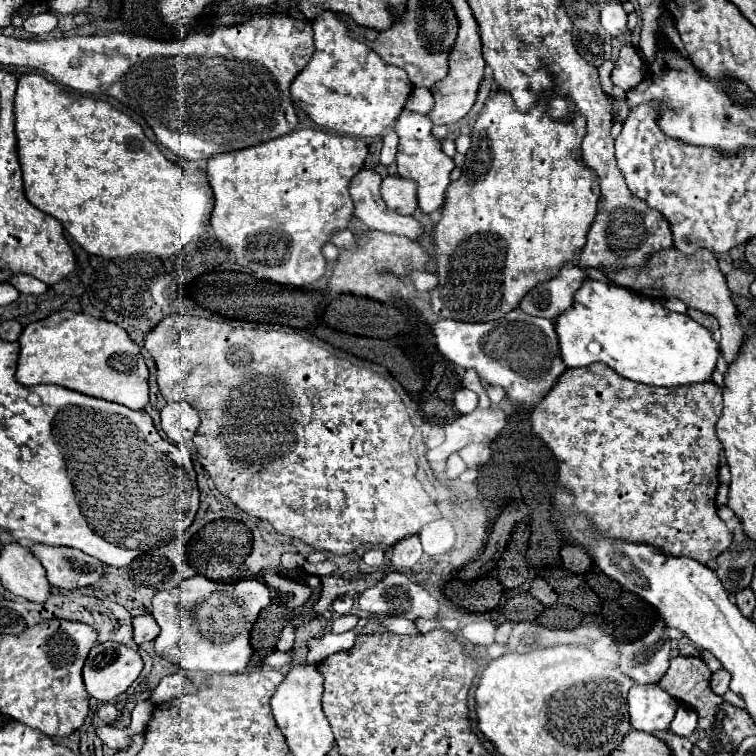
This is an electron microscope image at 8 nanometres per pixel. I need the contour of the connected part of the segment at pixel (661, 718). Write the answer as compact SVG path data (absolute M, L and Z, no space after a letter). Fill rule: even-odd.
M634 685L628 691L628 717L630 727L636 731L654 733L670 729L676 709L678 701L658 685Z

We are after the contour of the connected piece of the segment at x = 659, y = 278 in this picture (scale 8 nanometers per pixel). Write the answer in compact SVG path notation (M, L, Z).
M674 247L668 251L660 251L658 255L652 255L652 259L648 259L648 263L640 269L640 267L628 267L622 271L612 271L606 273L606 277L610 281L614 281L620 287L626 289L638 289L640 295L650 297L650 299L670 299L676 297L680 301L684 301L688 307L704 311L714 315L720 321L720 333L722 333L722 341L720 341L720 349L724 355L726 363L732 363L738 353L740 347L744 345L746 333L738 321L738 309L730 299L730 289L726 285L726 279L718 267L718 259L714 257L712 251L698 251L696 257L694 255L682 255L680 251L676 251Z

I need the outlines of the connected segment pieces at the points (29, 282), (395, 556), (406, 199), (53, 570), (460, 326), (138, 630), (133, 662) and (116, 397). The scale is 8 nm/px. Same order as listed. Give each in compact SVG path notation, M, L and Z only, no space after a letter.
M14 275L14 277L10 279L10 283L12 283L20 293L24 293L24 295L42 295L42 293L46 293L46 289L48 289L46 283L42 283L40 279L36 279L36 277L32 277L32 275Z
M418 535L406 537L392 549L392 565L414 565L422 557L422 545Z
M386 177L382 181L382 199L386 201L386 205L400 213L400 215L414 215L418 209L418 201L416 201L416 183L402 179L402 177Z
M30 543L28 549L44 565L48 571L48 581L58 589L82 589L94 585L104 575L104 563L82 553L80 549L40 543Z
M514 309L506 317L488 323L440 319L432 325L432 331L438 351L450 363L462 369L474 369L484 383L502 387L508 401L526 409L534 409L566 369L564 361L560 359L554 321L528 315L520 309Z
M152 615L134 617L134 641L138 645L142 645L146 641L154 641L158 633L160 633L160 627Z
M116 641L96 643L90 649L90 655L84 663L84 685L90 693L90 697L106 703L106 701L112 701L114 697L122 695L138 679L142 667L144 667L144 663L134 649L130 649L122 643L116 643Z
M58 311L26 325L20 339L16 379L24 387L54 383L90 397L114 401L128 409L144 409L150 401L148 367L140 347L116 323L84 313Z

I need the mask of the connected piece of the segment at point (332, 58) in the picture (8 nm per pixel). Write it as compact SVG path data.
M324 11L320 17L316 17L312 21L312 29L314 29L316 47L310 63L300 71L300 75L292 83L292 89L290 89L292 101L316 125L342 135L364 139L364 137L376 137L382 131L386 131L398 119L398 115L406 105L408 95L412 93L412 83L408 81L408 75L404 73L404 69L386 63L372 47L348 37L346 25L332 11Z

